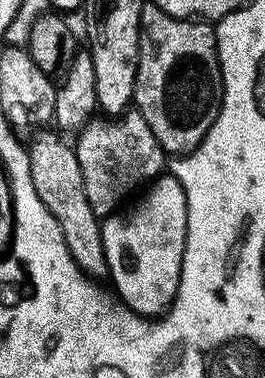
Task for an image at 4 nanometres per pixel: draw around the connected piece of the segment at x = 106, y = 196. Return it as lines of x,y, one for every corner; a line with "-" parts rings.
139,113
93,118
79,132
77,139
80,140
74,143
74,150
78,165
82,165
86,197
90,197
90,209
94,209
102,221
115,216
123,208
120,206
124,198
134,194
143,183
151,184
165,174
166,153

